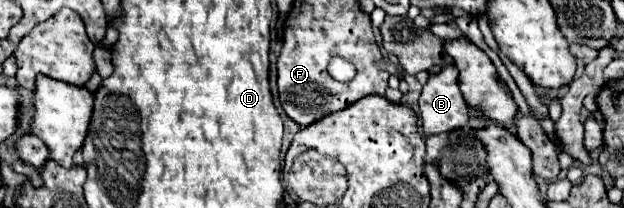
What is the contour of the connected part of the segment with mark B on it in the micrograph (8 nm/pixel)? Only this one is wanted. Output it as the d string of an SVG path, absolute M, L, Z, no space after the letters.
M446 66L440 74L430 76L422 88L418 106L424 136L464 128L468 124L470 108L458 88L458 70Z

